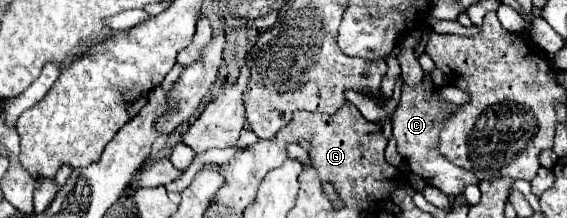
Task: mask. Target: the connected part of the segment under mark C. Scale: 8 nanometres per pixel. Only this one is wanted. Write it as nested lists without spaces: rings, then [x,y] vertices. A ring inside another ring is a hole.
[[[402,85],[402,97],[400,103],[392,115],[392,127],[394,127],[394,139],[398,143],[398,153],[408,161],[412,172],[420,175],[428,185],[440,189],[446,195],[460,195],[464,193],[464,187],[470,183],[478,183],[478,177],[472,171],[460,169],[452,165],[446,157],[440,155],[436,141],[440,133],[440,125],[448,113],[452,113],[456,105],[450,105],[448,109],[440,107],[440,101],[436,93],[432,93],[430,99],[424,97],[424,85],[408,87]]]

